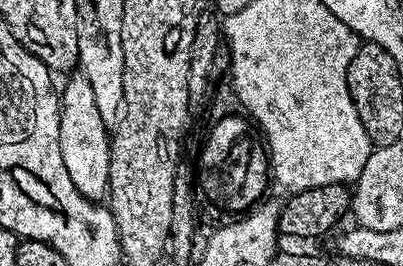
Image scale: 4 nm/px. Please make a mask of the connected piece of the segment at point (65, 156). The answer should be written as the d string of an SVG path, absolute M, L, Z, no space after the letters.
M82 72L73 73L72 76L64 90L62 86L59 91L62 161L66 163L66 172L70 172L70 180L74 180L78 192L87 198L100 200L108 194L110 130L98 112L98 104L94 104L94 90L90 88L90 80L86 80Z

